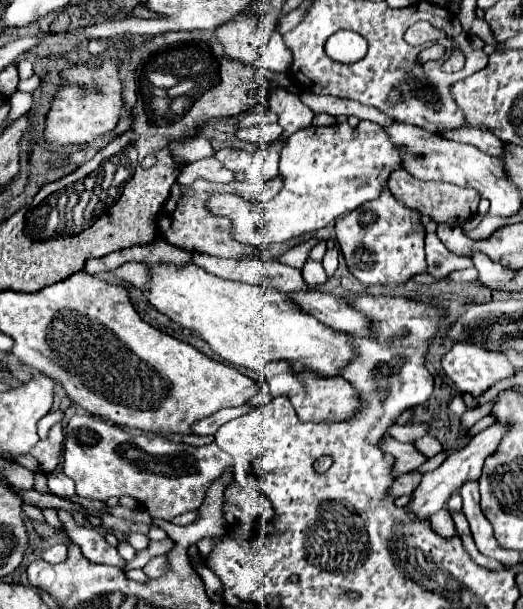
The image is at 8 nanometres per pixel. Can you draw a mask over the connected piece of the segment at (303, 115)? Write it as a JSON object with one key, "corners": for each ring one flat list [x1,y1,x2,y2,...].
{"corners":[[270,88,268,94,270,94,268,104,280,116,278,122,284,128,284,134,280,136,280,140,274,142,274,146,270,148,270,152,278,156,280,148,282,148,282,138,286,138,286,136,290,136,302,128,312,126,314,114,306,108,306,104,302,104,302,100,296,94,286,92,284,88]]}

